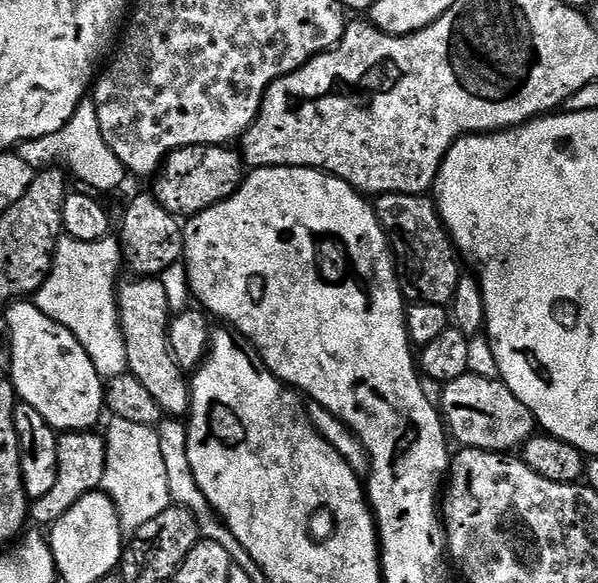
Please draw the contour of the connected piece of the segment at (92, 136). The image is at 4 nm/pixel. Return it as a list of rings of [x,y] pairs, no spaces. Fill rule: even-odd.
[[[83,99],[76,107],[72,119],[60,131],[52,135],[44,135],[35,141],[23,141],[17,146],[17,155],[28,163],[35,171],[41,171],[55,164],[54,157],[63,157],[66,160],[65,168],[71,174],[75,173],[83,181],[87,190],[95,194],[110,193],[118,189],[128,180],[126,168],[116,159],[116,151],[108,147],[104,135],[100,131],[100,119],[98,118],[98,106],[93,100]]]

